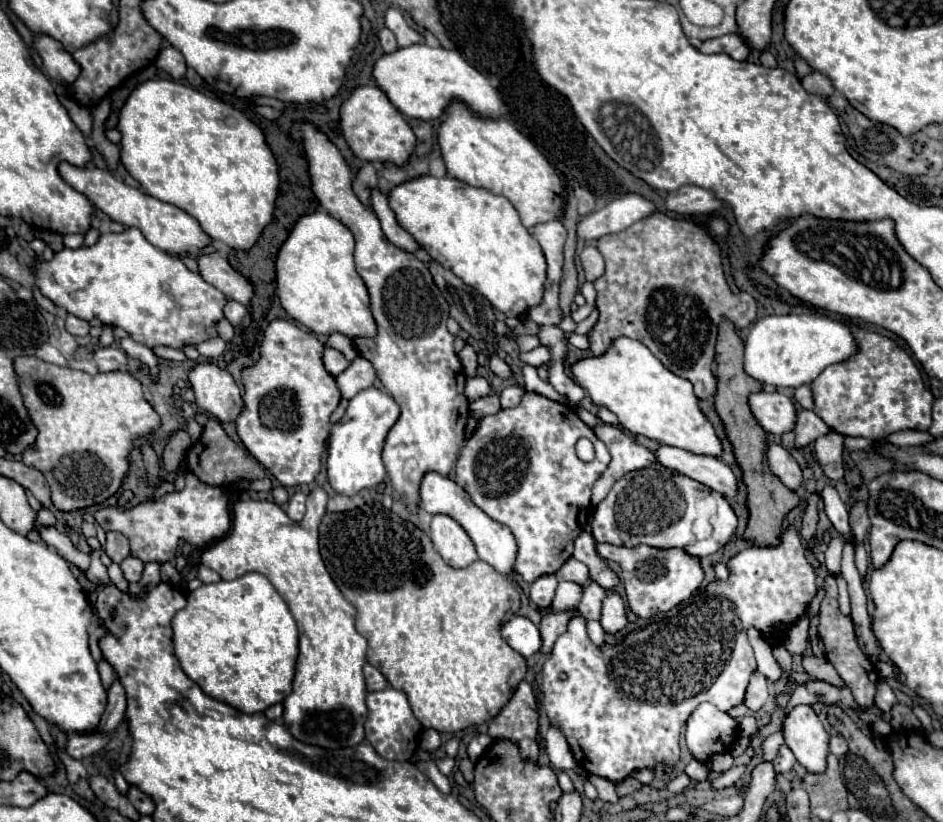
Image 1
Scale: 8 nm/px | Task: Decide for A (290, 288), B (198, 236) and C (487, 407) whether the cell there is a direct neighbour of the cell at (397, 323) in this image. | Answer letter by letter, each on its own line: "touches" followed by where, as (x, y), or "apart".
A: touches (356, 271)
B: apart
C: touches (469, 408)

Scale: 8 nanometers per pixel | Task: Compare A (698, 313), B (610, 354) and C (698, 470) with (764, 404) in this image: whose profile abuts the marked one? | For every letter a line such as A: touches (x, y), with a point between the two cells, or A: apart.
A: apart
B: apart
C: apart

